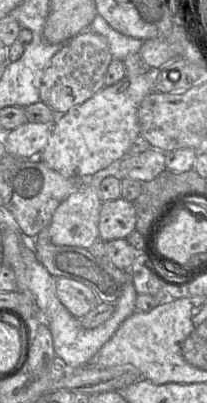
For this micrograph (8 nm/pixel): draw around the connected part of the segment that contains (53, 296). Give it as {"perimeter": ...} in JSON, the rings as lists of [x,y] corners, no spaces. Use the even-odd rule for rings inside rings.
{"perimeter":[[[29,241],[22,248],[22,258],[28,270],[29,290],[35,298],[36,305],[46,317],[46,325],[48,325],[52,334],[55,354],[61,357],[71,369],[83,367],[110,340],[123,321],[135,311],[135,302],[138,294],[132,279],[126,282],[120,297],[114,302],[115,310],[113,315],[100,326],[86,329],[82,326],[80,319],[73,316],[60,302],[56,292],[55,277],[39,262],[35,255],[34,247]]]}

